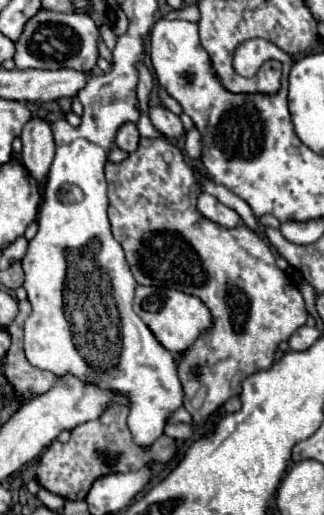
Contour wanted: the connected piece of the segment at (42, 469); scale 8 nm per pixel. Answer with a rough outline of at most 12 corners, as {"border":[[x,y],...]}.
{"border":[[129,403],[53,441],[37,483],[85,499],[107,473],[165,463],[177,445],[161,435],[149,451],[127,429]]}

